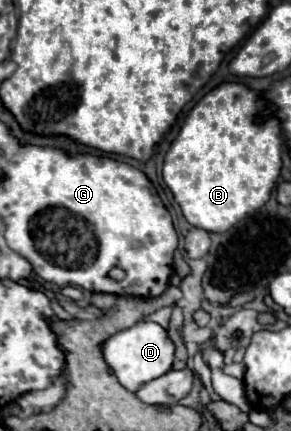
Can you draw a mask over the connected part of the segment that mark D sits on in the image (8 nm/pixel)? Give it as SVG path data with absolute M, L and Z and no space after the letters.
M150 320L136 322L132 328L126 328L126 330L114 334L104 344L106 364L112 368L114 376L120 380L120 384L124 388L128 388L130 392L138 392L150 380L156 380L156 378L168 374L172 370L174 352L176 352L176 348L174 348L174 342L170 340L168 332L160 324L150 322Z

